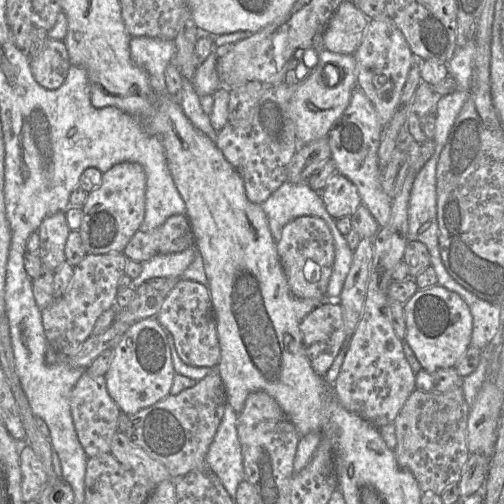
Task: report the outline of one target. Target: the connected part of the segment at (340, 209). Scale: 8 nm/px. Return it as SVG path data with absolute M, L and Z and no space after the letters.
M338 172L329 179L321 197L326 210L335 220L351 217L361 205L357 187Z

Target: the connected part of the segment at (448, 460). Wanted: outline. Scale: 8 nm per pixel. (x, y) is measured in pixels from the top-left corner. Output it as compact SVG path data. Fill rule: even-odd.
M461 384L446 392L434 393L415 389L397 415L397 445L394 449L398 464L412 473L421 491L440 495L445 489L458 486L469 459L467 428L470 407Z

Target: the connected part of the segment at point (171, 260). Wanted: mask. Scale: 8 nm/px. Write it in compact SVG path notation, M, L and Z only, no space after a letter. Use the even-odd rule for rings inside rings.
M192 246L182 252L156 255L148 261L143 262L140 275L131 281L131 285L129 287L137 290L145 281L158 277L174 277L195 281L204 285L209 290L209 282L206 277L203 259L195 246Z

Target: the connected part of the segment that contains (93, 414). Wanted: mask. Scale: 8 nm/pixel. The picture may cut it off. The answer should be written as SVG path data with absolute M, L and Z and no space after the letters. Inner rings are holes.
M85 370L72 390L71 414L79 441L88 458L110 452L112 438L118 431L120 413L120 408L108 393L105 376L90 376Z

